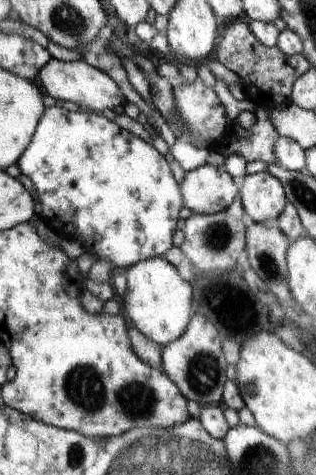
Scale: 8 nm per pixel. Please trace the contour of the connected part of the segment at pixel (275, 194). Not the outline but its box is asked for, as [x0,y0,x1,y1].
[240,171,288,225]

